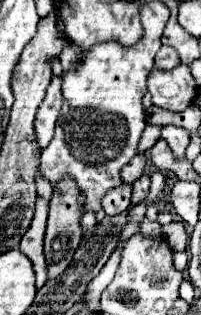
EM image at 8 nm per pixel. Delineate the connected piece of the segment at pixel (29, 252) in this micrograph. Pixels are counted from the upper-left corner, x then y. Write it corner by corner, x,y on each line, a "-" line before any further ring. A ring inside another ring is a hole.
38,197
34,219
32,219
28,231
24,233
22,241
20,241
20,251
34,265
34,271
36,271
36,287
38,289
48,281
46,261
44,261
44,253
42,253
42,239
44,239
44,229
46,229
46,217
48,217
48,203

